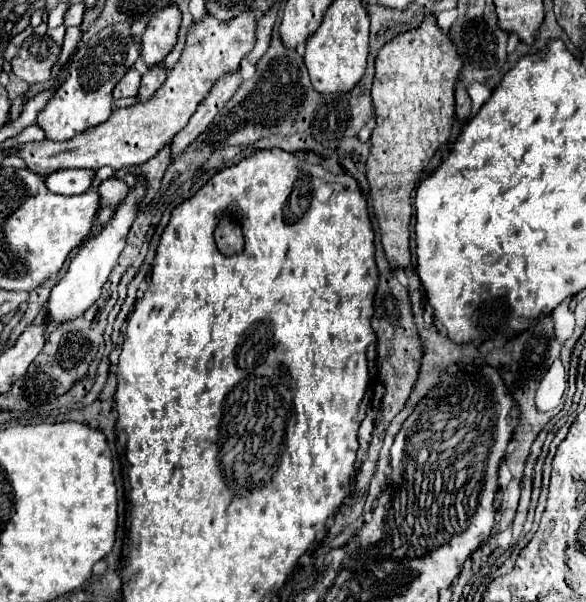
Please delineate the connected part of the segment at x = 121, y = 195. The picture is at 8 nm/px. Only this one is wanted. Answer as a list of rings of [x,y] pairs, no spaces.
[[[107,178],[99,184],[97,188],[99,196],[101,196],[101,208],[99,208],[99,222],[105,224],[113,218],[117,206],[119,206],[119,200],[125,200],[125,196],[129,194],[129,186],[119,180],[119,178]]]

